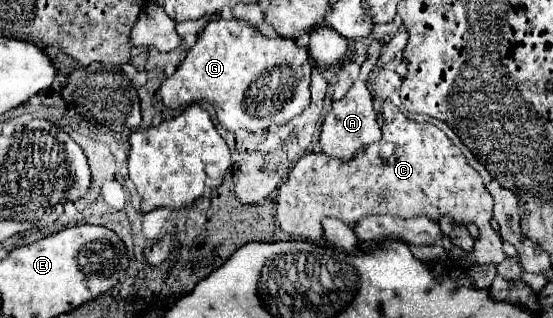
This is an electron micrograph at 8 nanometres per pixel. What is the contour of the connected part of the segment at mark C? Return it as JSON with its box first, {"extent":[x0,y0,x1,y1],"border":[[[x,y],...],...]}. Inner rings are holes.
{"extent":[276,101,506,267],"border":[[[384,101],[382,113],[386,117],[386,125],[382,127],[382,139],[372,143],[364,153],[358,153],[352,161],[338,161],[324,153],[306,153],[296,167],[292,169],[288,181],[278,191],[278,207],[276,217],[284,233],[292,239],[302,241],[324,241],[322,233],[322,217],[334,217],[348,225],[358,223],[368,215],[396,215],[402,219],[410,217],[428,217],[432,221],[440,221],[442,217],[450,217],[454,225],[470,225],[474,223],[480,231],[480,255],[472,257],[472,263],[462,263],[462,267],[476,263],[500,263],[506,259],[502,251],[500,235],[490,227],[492,219],[492,197],[484,189],[480,173],[466,163],[464,153],[432,123],[416,121],[398,111],[398,107]]]}

